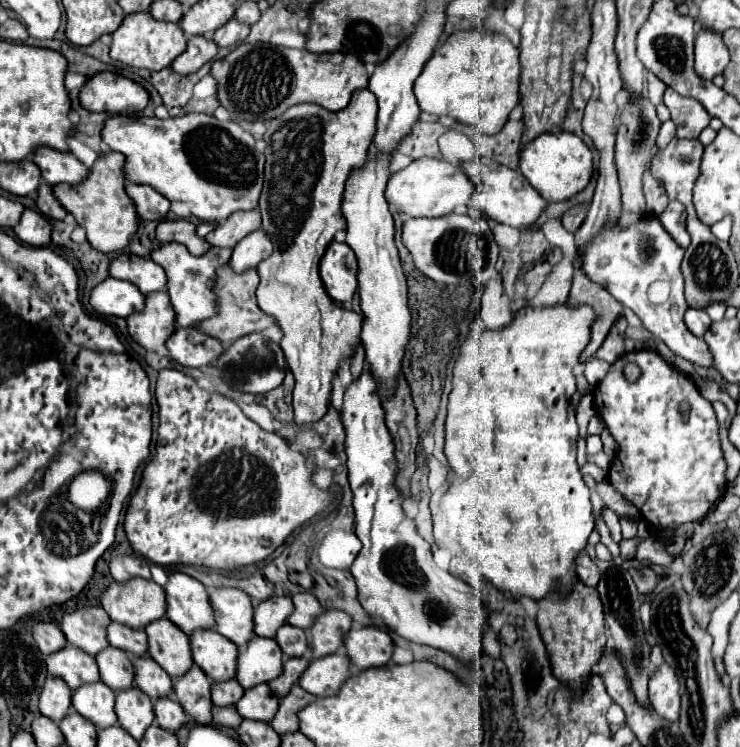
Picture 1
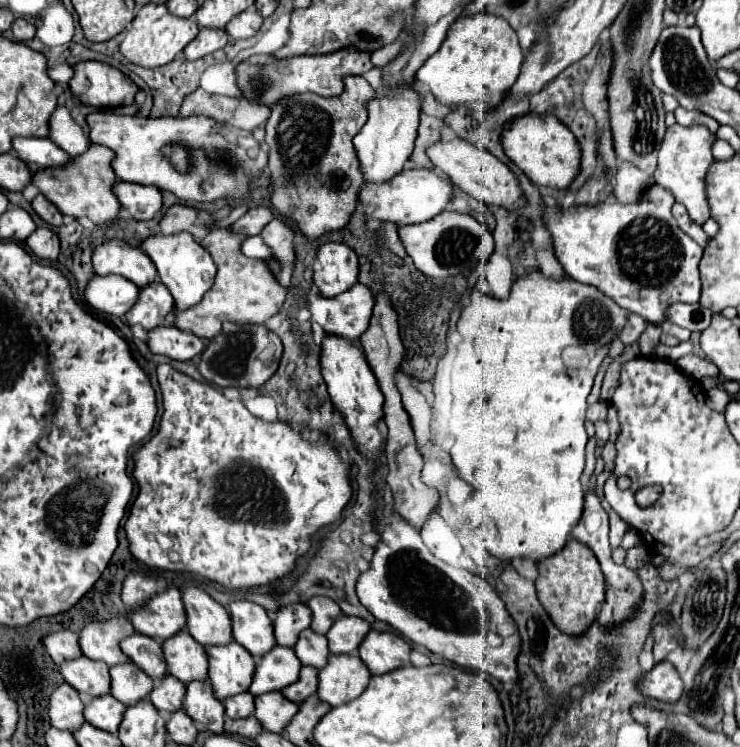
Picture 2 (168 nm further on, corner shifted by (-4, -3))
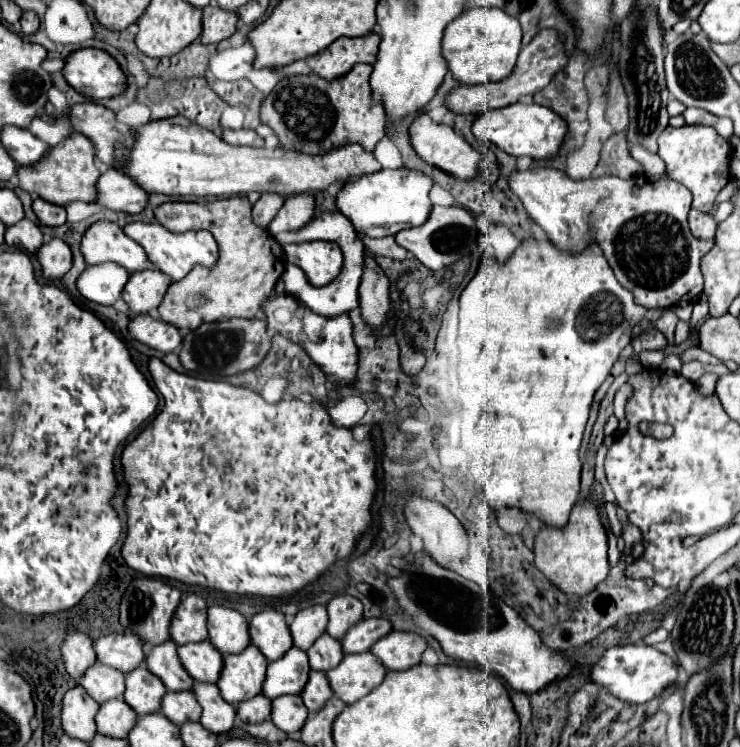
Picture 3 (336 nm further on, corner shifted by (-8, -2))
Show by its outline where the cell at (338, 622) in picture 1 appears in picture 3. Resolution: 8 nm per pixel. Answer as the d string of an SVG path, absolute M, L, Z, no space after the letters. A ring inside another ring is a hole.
M360 619L346 631L340 643L344 653L362 653L368 651L374 645L374 641L378 641L390 631L392 625L386 619Z

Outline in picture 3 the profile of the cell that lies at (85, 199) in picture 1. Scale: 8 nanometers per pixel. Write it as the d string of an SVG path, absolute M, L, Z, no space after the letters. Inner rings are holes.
M74 133L70 139L64 143L58 143L52 147L52 153L40 165L30 165L30 167L20 167L18 173L18 187L24 191L36 191L44 201L54 203L54 205L68 205L70 201L84 201L84 203L94 203L98 197L96 191L96 181L100 177L100 171L94 163L94 143L84 137L82 133Z

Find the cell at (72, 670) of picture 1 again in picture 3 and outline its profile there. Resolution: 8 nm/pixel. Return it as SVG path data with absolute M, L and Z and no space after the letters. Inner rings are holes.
M94 663L80 677L78 685L84 687L86 693L96 703L104 703L108 699L122 697L122 693L124 693L124 673L120 673L118 669L112 669L108 665L102 665L102 663Z

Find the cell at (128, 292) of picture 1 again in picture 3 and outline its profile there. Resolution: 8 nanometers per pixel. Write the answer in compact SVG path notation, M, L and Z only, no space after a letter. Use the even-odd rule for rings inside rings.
M88 265L78 277L76 287L82 297L92 303L114 305L120 299L128 277L130 273L120 269L120 265Z

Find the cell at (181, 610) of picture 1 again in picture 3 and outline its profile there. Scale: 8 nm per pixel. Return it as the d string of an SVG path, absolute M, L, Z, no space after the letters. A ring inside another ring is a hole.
M222 605L208 607L208 635L210 643L222 653L240 653L240 649L248 647L248 619Z

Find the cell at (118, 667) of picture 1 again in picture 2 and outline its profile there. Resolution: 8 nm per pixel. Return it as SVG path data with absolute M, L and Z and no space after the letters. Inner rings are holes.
M134 662L112 666L110 676L112 676L112 696L126 706L134 706L136 702L148 698L154 686L154 680L148 678L148 674L144 674Z

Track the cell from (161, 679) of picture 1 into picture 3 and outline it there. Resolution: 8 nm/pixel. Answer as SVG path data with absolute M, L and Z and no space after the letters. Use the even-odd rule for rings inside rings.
M168 691L162 697L162 709L160 709L172 723L182 725L188 721L200 719L200 705L196 705L196 697L192 691Z

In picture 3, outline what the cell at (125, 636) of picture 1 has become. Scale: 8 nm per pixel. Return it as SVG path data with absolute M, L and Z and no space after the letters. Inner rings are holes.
M164 641L160 645L154 645L144 661L148 663L148 669L162 679L166 689L172 691L192 689L194 681L192 677L188 677L188 673L184 673L184 667L180 665L174 641Z

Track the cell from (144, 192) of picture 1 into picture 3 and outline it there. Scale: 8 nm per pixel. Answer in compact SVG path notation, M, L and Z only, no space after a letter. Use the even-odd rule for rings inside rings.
M108 169L96 183L98 187L98 201L100 205L112 209L112 211L124 211L130 215L142 213L148 205L148 193L132 181L126 173L120 173L116 169Z

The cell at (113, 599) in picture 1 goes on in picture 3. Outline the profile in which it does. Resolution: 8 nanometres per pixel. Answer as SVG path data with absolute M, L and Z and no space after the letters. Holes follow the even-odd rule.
M188 593L182 597L180 605L174 611L170 623L170 637L178 645L192 643L192 641L206 641L206 603L202 597Z

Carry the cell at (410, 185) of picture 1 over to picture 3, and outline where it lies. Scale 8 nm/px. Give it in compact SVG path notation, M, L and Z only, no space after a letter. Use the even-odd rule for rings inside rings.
M382 169L364 177L358 177L356 181L348 181L348 185L342 187L342 191L336 197L336 207L340 213L344 213L354 229L368 237L384 237L384 235L396 235L402 229L418 227L422 225L430 211L430 189L434 181L432 177L412 171L412 169Z

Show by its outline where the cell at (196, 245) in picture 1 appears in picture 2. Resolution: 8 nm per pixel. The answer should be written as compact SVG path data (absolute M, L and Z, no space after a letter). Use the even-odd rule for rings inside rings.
M174 204L166 210L166 214L160 220L162 234L176 234L176 232L190 232L196 242L200 242L214 258L218 272L212 288L204 298L196 304L190 306L188 310L174 310L176 320L174 324L180 330L192 332L194 336L200 338L212 338L222 330L222 322L230 320L236 324L264 324L268 318L272 318L276 312L280 312L284 298L286 298L286 288L282 288L272 270L268 270L268 264L264 260L254 260L242 254L240 246L246 240L244 234L236 234L230 228L218 228L214 226L220 218L206 210L198 210L192 206L184 204Z

